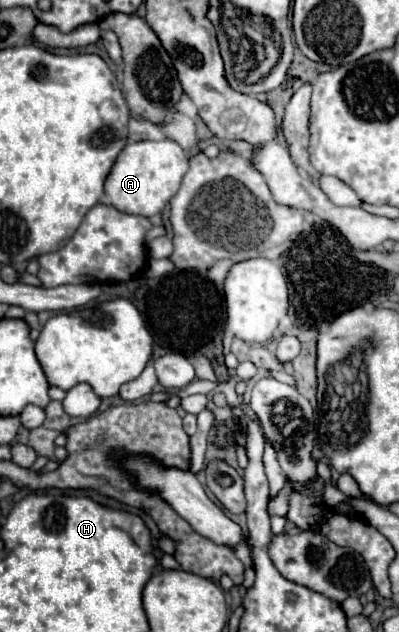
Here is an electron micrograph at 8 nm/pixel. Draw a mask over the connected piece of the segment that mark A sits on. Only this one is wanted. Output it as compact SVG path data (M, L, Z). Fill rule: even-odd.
M142 140L124 146L116 158L108 178L106 196L114 208L120 212L130 212L138 216L154 216L162 212L168 200L176 194L182 176L188 170L188 154L174 140Z

